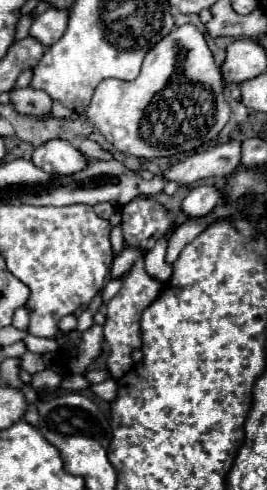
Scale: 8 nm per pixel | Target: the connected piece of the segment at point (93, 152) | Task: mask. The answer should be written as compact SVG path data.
M83 139L83 141L77 145L77 149L79 149L85 157L89 157L89 159L103 159L103 161L113 159L111 153L107 153L101 145L97 145L97 143L91 141L91 139Z

